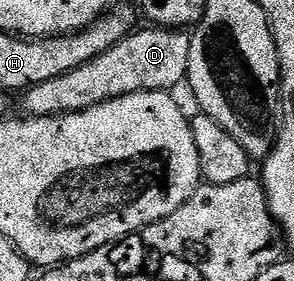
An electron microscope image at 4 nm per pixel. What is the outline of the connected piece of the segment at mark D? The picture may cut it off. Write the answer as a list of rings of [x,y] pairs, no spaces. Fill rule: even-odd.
[[[182,29],[135,30],[124,41],[112,45],[108,53],[100,53],[88,65],[64,73],[64,77],[52,77],[44,85],[31,87],[21,96],[22,107],[27,116],[67,115],[124,97],[137,91],[173,92],[178,82],[183,82],[188,73],[190,35]]]

